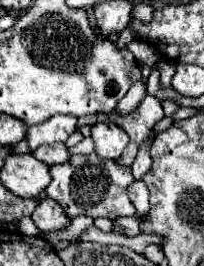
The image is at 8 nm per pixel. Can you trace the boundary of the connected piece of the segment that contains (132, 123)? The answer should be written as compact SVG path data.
M147 95L139 107L127 115L127 117L119 117L119 115L97 115L97 117L81 117L79 119L79 127L83 125L93 125L93 123L99 123L99 121L113 121L117 123L119 127L123 127L127 131L127 135L131 137L133 143L137 143L139 147L143 145L151 145L153 139L155 139L155 133L153 133L153 127L157 121L161 121L165 117L163 113L163 107L159 103L157 97L153 95Z

